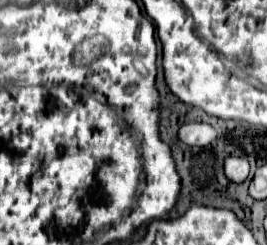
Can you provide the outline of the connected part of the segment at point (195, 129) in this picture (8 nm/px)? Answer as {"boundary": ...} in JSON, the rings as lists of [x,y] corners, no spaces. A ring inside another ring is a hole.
{"boundary":[[[188,123],[182,125],[178,131],[178,139],[186,145],[198,145],[204,147],[216,139],[216,131],[206,123]]]}

